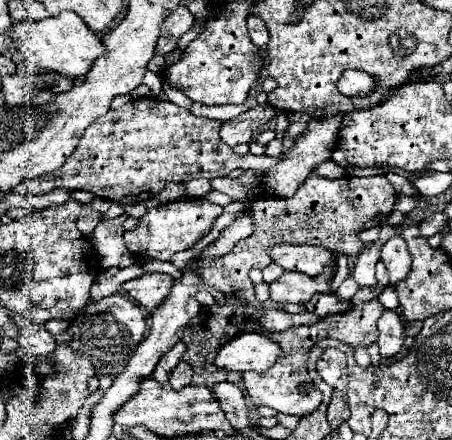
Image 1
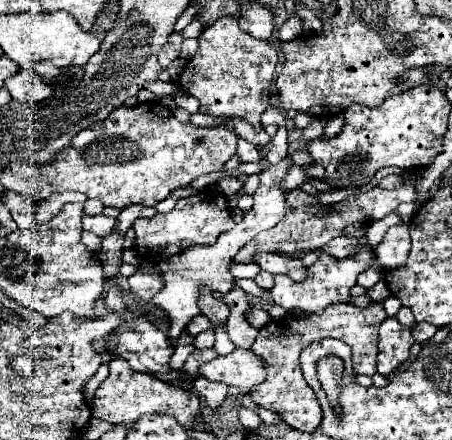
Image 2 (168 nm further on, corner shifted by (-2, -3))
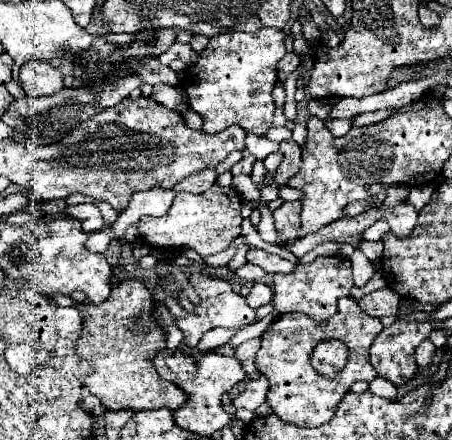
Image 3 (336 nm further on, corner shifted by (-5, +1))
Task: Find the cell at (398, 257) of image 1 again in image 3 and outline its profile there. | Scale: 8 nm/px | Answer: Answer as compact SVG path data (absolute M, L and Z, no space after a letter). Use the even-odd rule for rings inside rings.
M399 204L393 210L387 212L387 222L391 226L391 230L403 238L409 236L417 224L417 212L409 206L409 204Z

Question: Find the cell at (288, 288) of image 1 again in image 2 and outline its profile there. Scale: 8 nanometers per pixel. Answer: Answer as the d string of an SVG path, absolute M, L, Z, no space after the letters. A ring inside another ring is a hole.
M358 250L356 254L344 258L344 260L336 260L328 254L320 254L320 258L308 268L308 278L302 282L294 282L286 276L276 276L276 284L270 290L270 296L274 300L274 304L282 306L286 312L292 310L302 310L308 314L322 314L326 306L330 306L332 302L350 302L350 288L356 284L356 278L360 272L364 272L366 268L378 264L374 250Z

